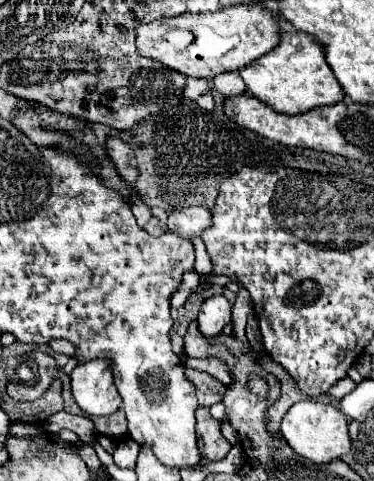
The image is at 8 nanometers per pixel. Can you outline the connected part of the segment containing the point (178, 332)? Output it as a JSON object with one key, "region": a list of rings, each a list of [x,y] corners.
{"region":[[[196,290],[188,296],[186,304],[182,308],[172,308],[172,318],[174,318],[174,326],[170,330],[170,338],[172,338],[172,350],[176,356],[184,356],[184,334],[186,334],[186,328],[188,324],[198,316],[198,310],[200,310],[200,304],[204,298],[208,298],[208,290]]]}

